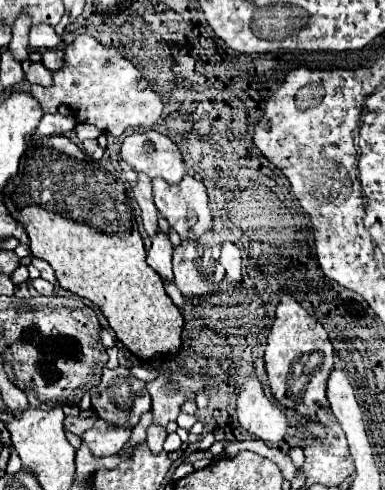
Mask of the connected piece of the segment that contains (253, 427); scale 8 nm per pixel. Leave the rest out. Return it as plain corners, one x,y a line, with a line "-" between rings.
248,378
238,390
236,412
240,426
254,438
270,444
284,440
288,418
266,398
264,384
258,378

